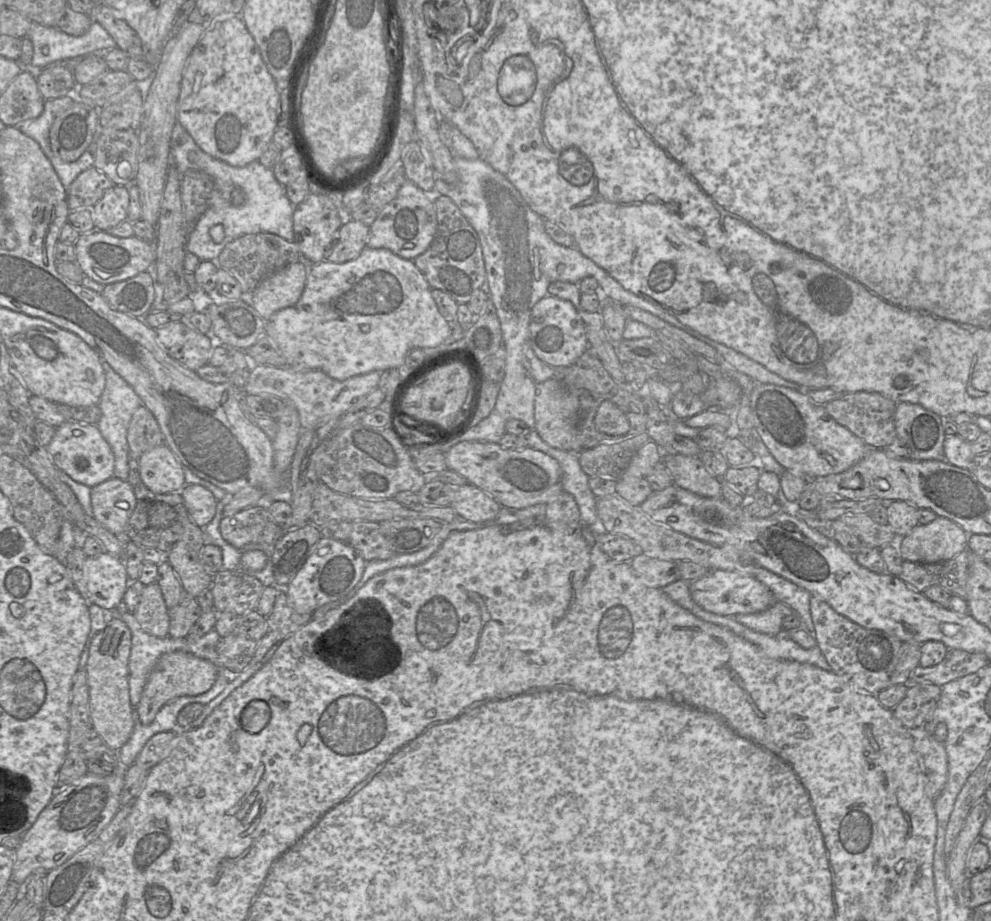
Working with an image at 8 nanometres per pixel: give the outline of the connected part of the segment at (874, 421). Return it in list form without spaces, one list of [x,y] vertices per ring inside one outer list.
[[[848,392],[838,394],[825,404],[825,408],[837,423],[862,439],[870,448],[886,449],[896,438],[896,403],[877,392]]]

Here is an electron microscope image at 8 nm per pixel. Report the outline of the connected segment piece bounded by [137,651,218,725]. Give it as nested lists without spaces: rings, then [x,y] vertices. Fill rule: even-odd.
[[[181,651],[163,654],[152,670],[137,705],[141,723],[150,725],[161,707],[177,697],[199,695],[208,691],[216,682],[217,676],[218,668],[206,659]]]

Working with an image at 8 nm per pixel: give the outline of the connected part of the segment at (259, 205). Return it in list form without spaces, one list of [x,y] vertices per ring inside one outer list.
[[[177,120],[172,131],[171,163],[181,176],[189,170],[199,170],[214,180],[214,190],[209,200],[205,217],[213,220],[213,225],[221,226],[224,236],[221,243],[225,246],[235,239],[253,233],[268,232],[276,234],[289,242],[295,242],[293,229],[294,205],[289,200],[285,186],[275,177],[273,168],[267,168],[259,160],[243,167],[234,167],[204,152],[187,130]]]

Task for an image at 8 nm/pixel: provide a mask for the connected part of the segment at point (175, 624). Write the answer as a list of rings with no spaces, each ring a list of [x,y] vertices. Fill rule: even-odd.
[[[185,592],[180,603],[168,609],[170,618],[169,636],[172,638],[186,638],[202,614],[195,597]]]

